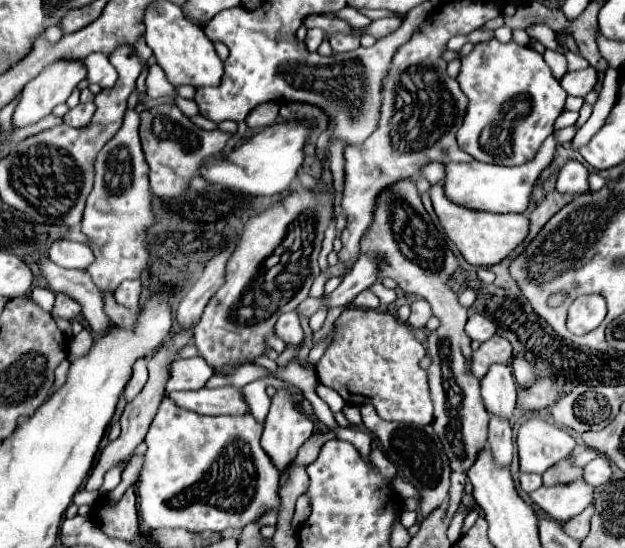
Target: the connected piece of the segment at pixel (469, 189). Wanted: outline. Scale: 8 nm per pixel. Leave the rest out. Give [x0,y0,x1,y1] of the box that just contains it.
[444,135,554,213]

